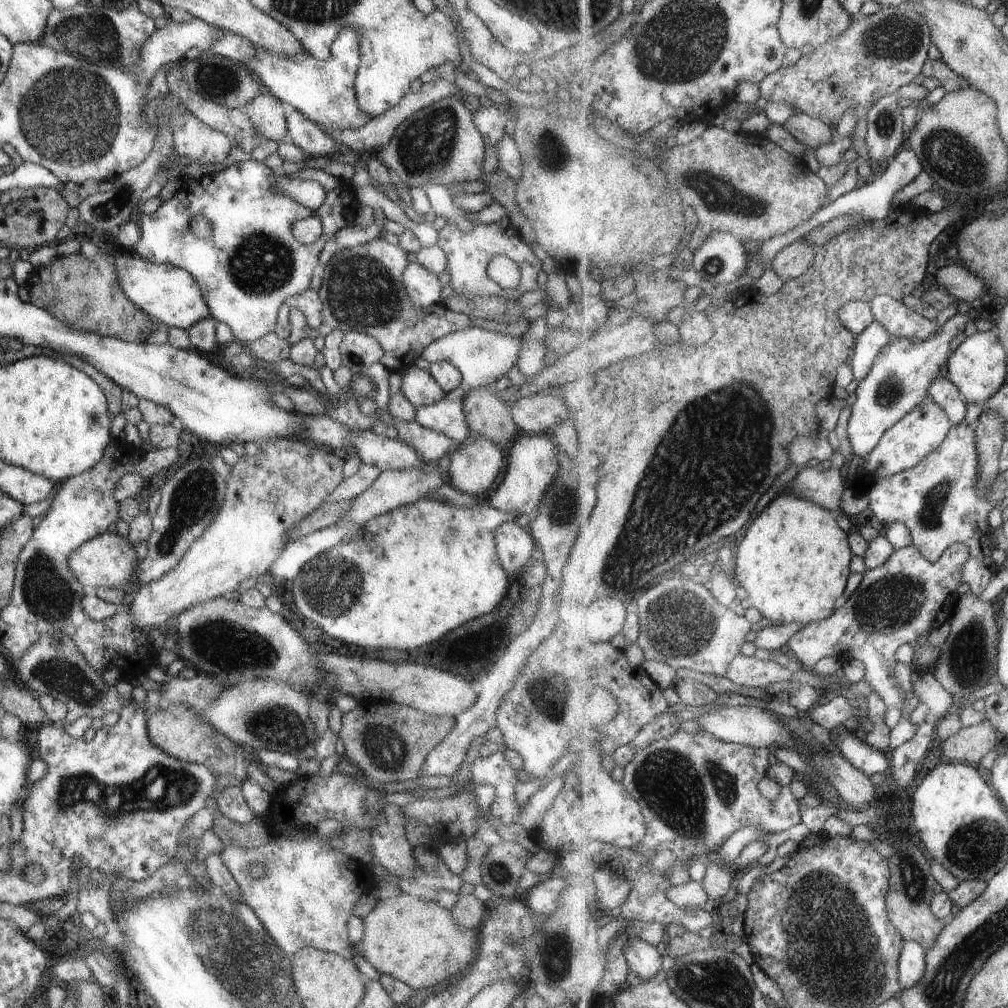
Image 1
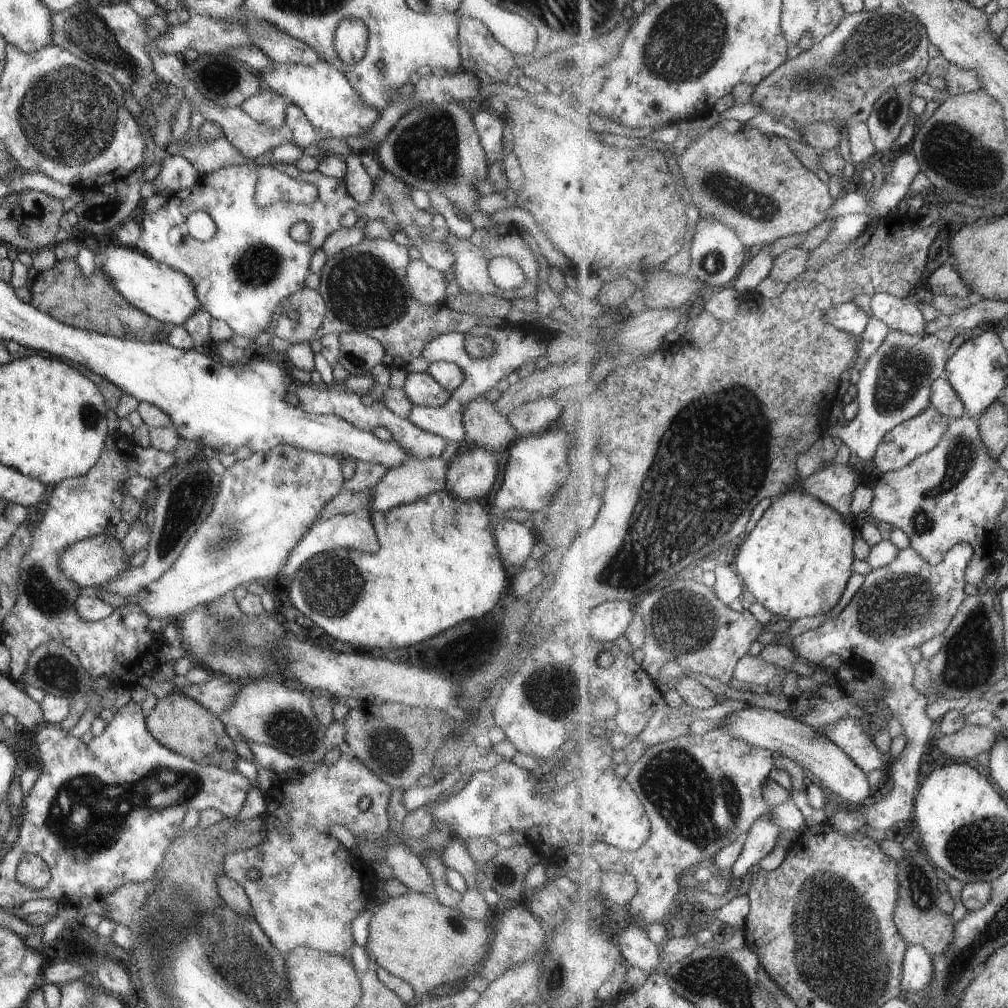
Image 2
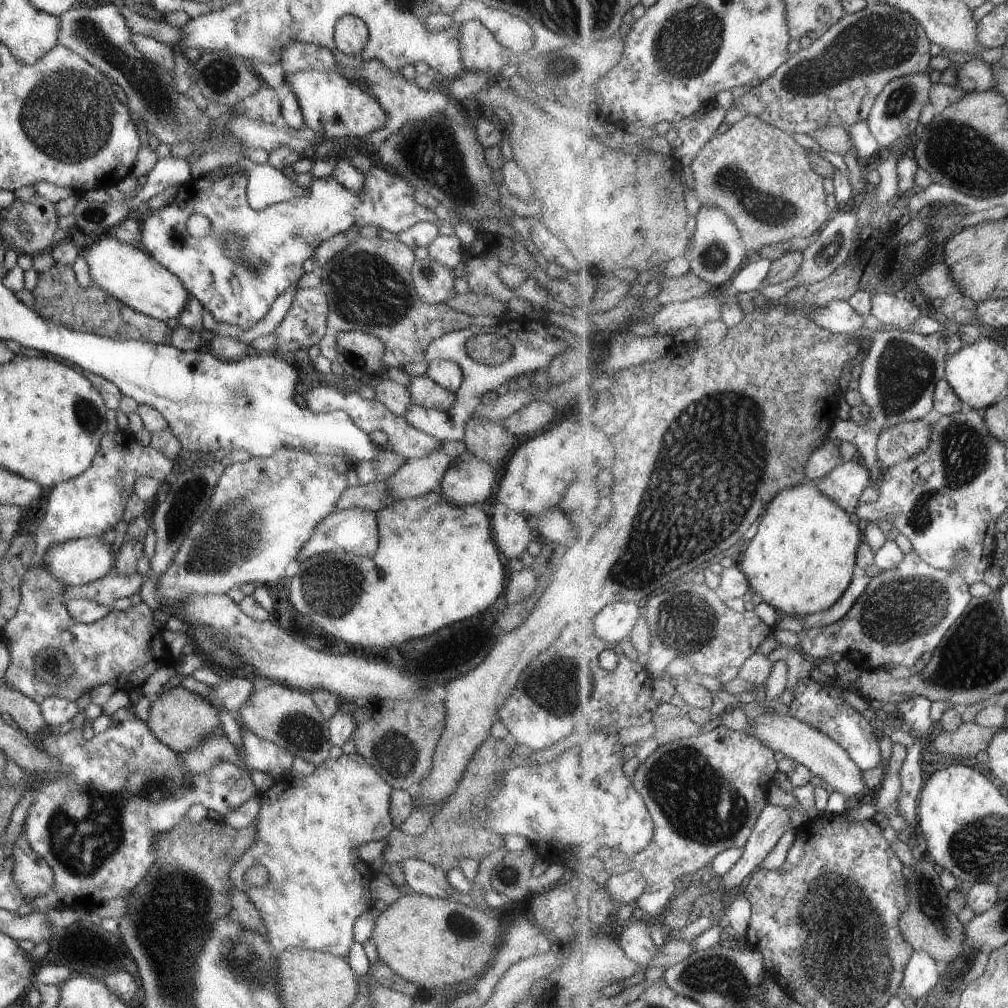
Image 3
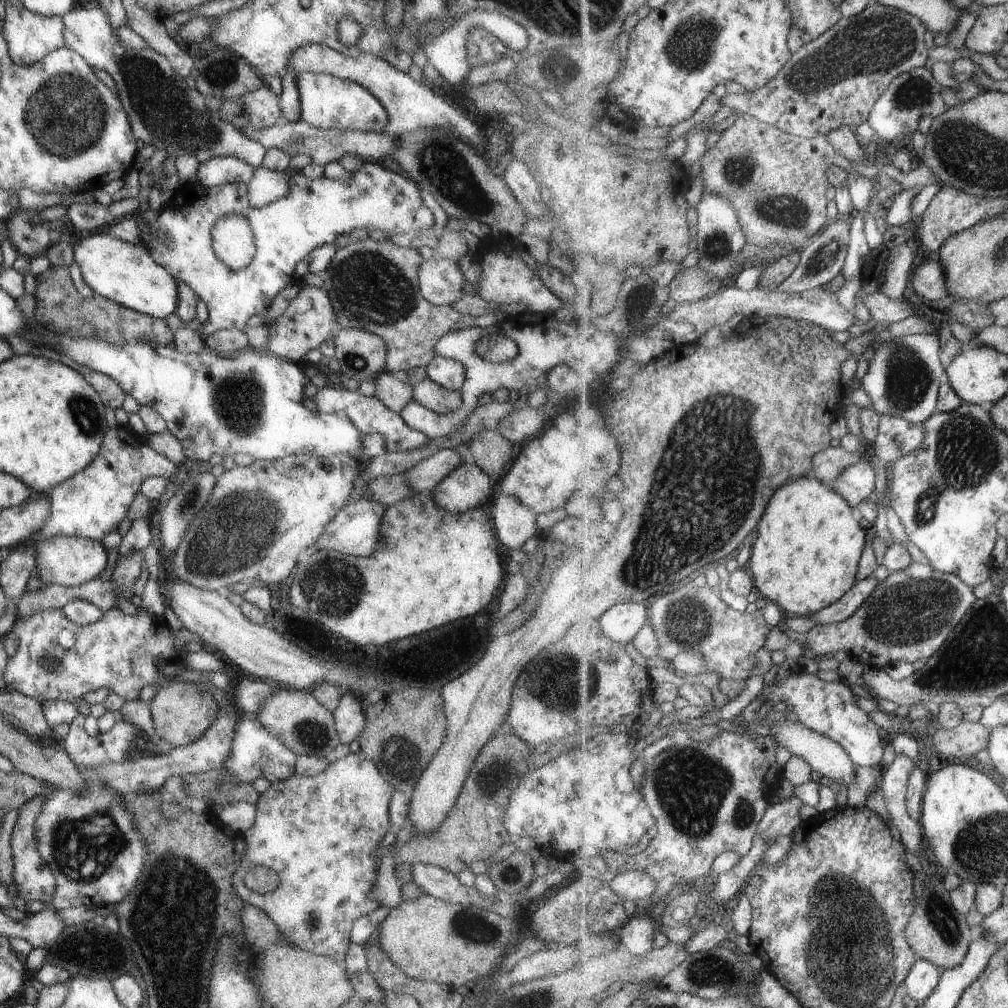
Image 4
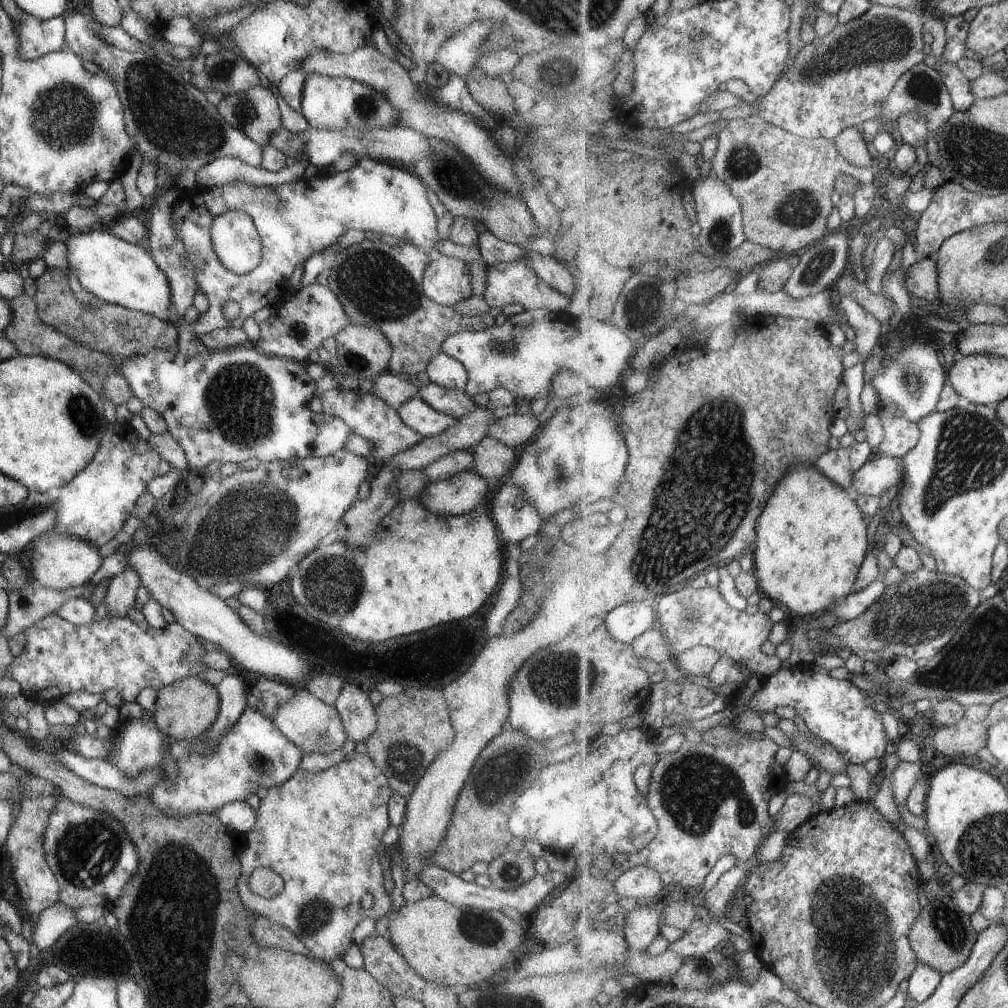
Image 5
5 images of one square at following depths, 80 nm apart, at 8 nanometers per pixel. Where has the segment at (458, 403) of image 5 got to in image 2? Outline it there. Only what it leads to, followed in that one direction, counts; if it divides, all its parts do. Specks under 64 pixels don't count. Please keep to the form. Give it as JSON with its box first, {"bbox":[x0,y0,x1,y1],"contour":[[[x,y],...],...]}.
{"bbox":[401,372,450,407],"contour":[[[426,372],[408,373],[401,390],[412,406],[438,407],[445,404],[450,392],[439,386]]]}

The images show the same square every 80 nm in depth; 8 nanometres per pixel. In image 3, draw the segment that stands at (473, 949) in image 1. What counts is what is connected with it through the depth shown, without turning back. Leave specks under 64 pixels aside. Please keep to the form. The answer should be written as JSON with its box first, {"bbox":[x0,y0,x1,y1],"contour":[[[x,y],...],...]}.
{"bbox":[370,893,503,990],"contour":[[[414,893],[401,895],[380,911],[370,938],[377,958],[393,974],[415,983],[420,990],[429,990],[475,978],[500,946],[503,927],[496,913],[484,913],[449,899]]]}

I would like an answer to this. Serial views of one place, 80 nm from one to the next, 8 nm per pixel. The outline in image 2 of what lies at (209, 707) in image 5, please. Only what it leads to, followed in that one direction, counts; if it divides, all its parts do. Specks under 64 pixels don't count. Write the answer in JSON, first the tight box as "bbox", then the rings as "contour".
{"bbox":[144,691,239,771],"contour":[[[177,691],[167,693],[153,705],[149,714],[144,716],[144,721],[147,732],[157,744],[171,752],[204,765],[215,765],[235,771],[234,764],[239,757],[233,749],[231,739],[224,731],[223,723],[206,708],[185,695]]]}

